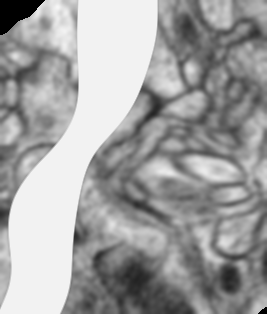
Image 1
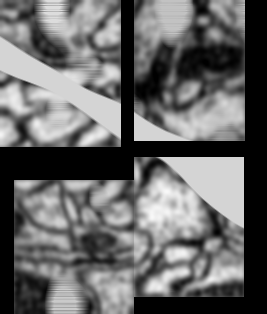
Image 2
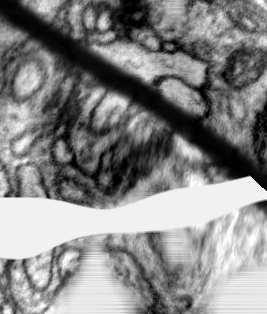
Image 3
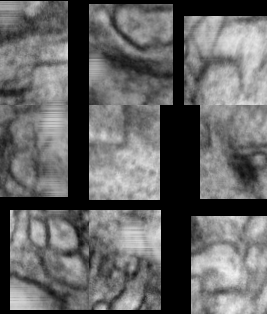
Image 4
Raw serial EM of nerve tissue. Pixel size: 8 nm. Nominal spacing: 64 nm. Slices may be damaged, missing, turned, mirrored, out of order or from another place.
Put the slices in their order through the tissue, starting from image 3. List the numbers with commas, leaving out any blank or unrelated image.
3, 4, 1, 2

